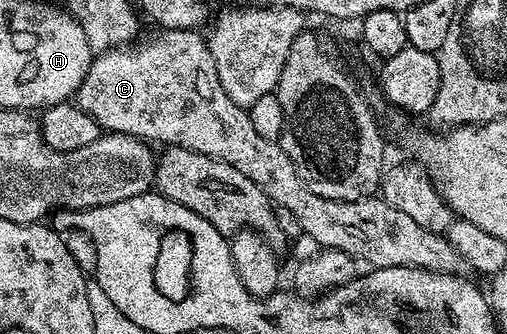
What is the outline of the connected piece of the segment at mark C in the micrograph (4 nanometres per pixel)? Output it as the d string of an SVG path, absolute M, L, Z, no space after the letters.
M161 29L146 41L141 39L128 47L108 49L105 53L96 54L83 83L77 88L76 106L86 112L101 131L140 137L149 143L162 141L160 144L165 147L183 147L216 161L231 163L231 167L235 167L235 171L243 171L251 183L259 183L274 206L287 207L299 221L302 233L311 235L311 239L315 239L315 243L322 249L341 249L358 262L366 261L366 266L375 269L419 267L432 273L461 275L466 272L464 257L455 251L455 247L451 247L448 239L442 234L427 231L427 227L419 227L411 215L399 211L399 207L391 207L391 203L387 203L380 195L364 197L358 201L336 201L312 193L303 179L298 177L297 168L291 159L287 159L280 144L271 139L263 139L263 135L255 131L248 112L235 104L227 91L223 91L209 42L201 35L196 29Z

